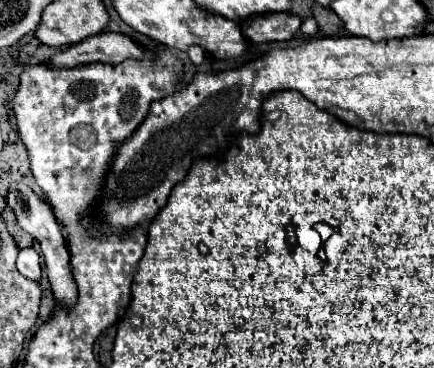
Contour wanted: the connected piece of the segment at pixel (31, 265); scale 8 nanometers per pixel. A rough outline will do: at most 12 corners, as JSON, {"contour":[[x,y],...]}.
{"contour":[[34,247],[20,249],[16,265],[24,277],[38,281],[42,265]]}

